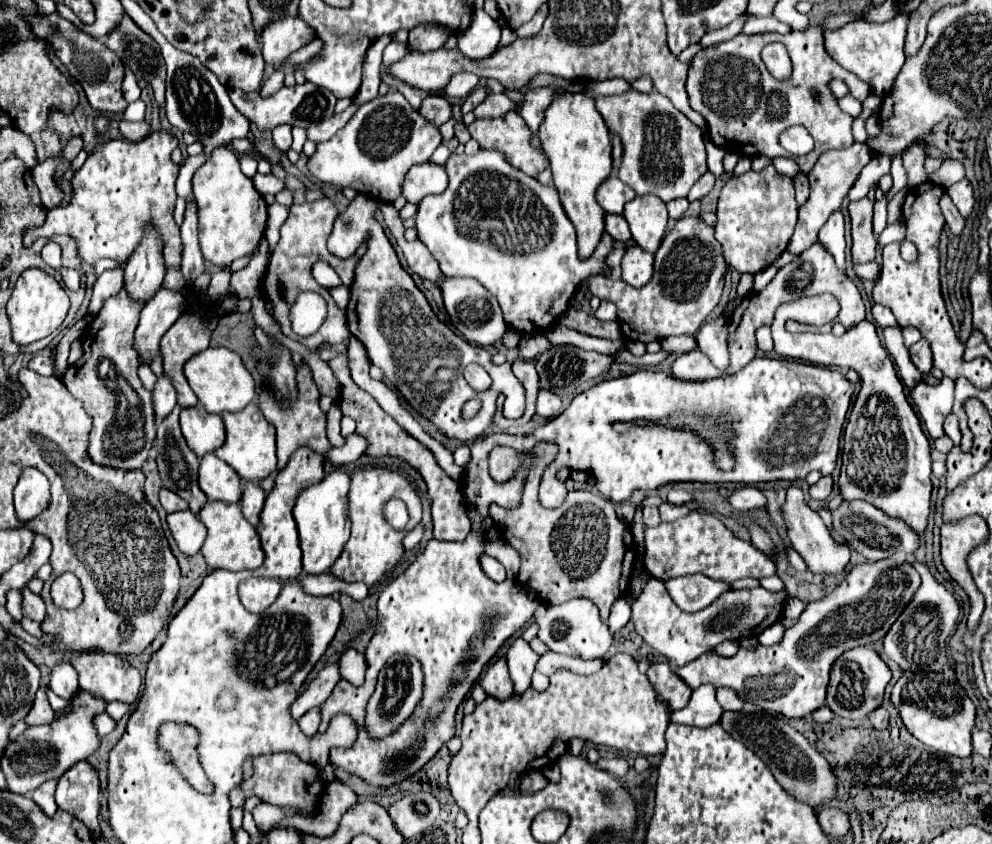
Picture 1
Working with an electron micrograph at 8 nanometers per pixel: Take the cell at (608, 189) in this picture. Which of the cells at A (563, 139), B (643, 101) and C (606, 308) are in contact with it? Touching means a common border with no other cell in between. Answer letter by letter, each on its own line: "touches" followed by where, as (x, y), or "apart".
A: touches (596, 196)
B: touches (627, 185)
C: apart

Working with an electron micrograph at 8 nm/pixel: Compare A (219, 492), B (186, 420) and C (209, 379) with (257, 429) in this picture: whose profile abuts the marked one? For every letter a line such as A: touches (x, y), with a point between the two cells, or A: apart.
A: touches (229, 466)
B: touches (225, 432)
C: touches (240, 410)

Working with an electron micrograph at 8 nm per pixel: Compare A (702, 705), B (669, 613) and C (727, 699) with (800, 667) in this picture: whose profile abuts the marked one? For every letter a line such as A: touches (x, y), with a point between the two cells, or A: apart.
A: touches (704, 683)
B: touches (693, 660)
C: touches (733, 690)

